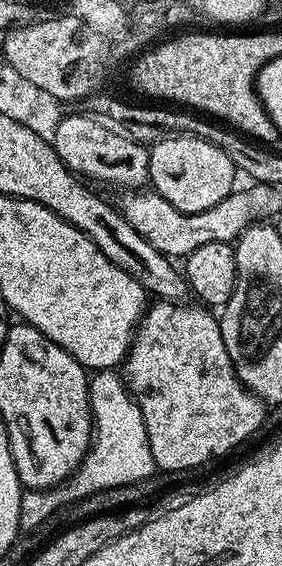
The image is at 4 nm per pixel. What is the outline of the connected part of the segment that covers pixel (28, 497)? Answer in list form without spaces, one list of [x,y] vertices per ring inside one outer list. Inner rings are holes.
[[[97,371],[89,383],[89,405],[93,408],[93,444],[81,461],[81,466],[64,483],[52,489],[25,489],[19,503],[21,529],[37,529],[52,513],[60,511],[72,501],[81,503],[93,493],[120,485],[133,485],[155,473],[151,443],[143,423],[141,408],[125,388],[122,374],[117,371]]]

